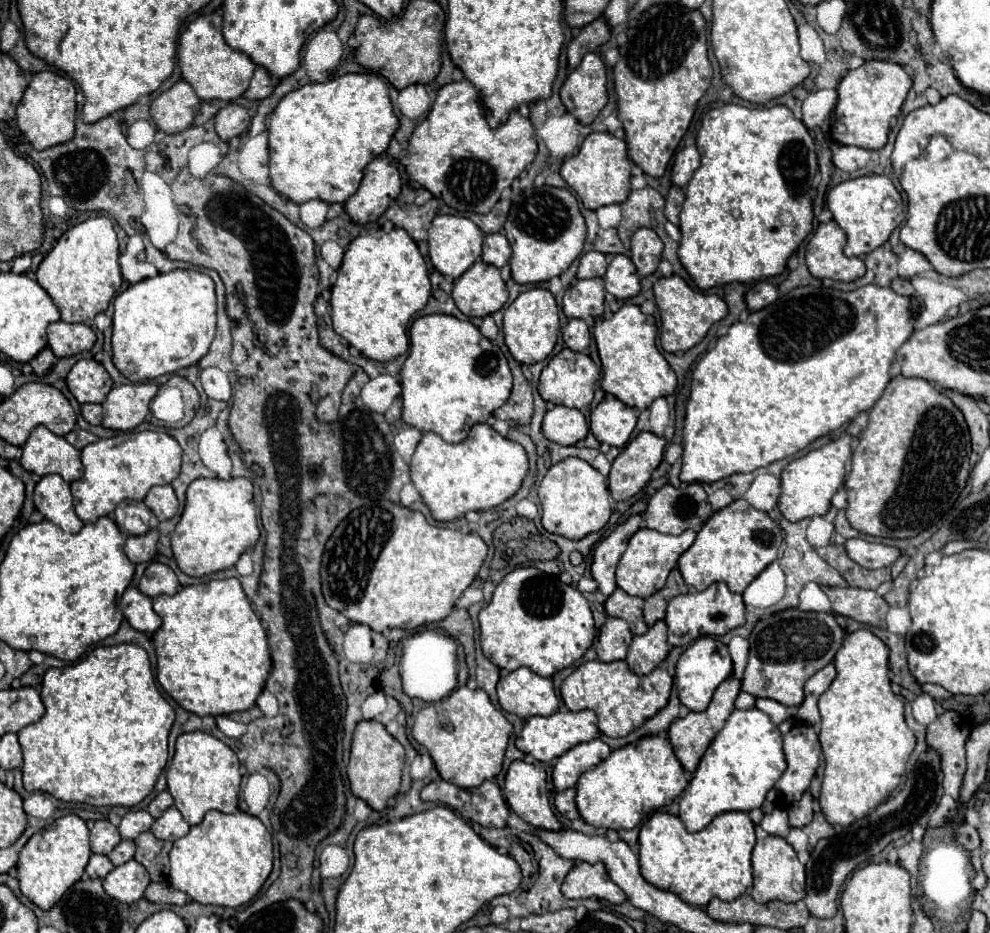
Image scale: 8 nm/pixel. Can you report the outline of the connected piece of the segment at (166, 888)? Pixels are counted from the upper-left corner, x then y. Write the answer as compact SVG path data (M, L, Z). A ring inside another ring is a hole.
M150 883L146 887L144 897L152 903L164 903L164 905L184 905L184 903L188 903L188 897L182 891L176 891L170 883Z

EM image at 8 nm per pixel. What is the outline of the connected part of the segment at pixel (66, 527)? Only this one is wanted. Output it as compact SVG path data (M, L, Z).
M46 475L38 481L34 489L34 505L48 521L66 533L78 533L84 525L74 513L70 485L60 475Z

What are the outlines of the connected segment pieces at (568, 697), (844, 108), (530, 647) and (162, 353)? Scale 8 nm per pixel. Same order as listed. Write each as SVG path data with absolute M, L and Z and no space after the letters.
M588 661L574 669L562 683L560 693L570 711L590 709L598 715L598 729L608 737L626 737L646 719L666 707L672 689L672 677L664 667L656 667L648 675L634 675L624 661Z
M866 61L862 67L848 71L838 85L836 119L830 129L834 141L862 149L880 149L888 141L890 119L900 113L900 107L912 85L910 75L902 65L886 61Z
M520 567L508 573L498 587L490 603L480 611L480 641L484 657L490 659L496 667L514 671L518 667L530 667L534 673L542 677L552 677L556 671L570 667L578 661L592 645L596 635L594 619L590 613L590 605L578 589L564 585L556 575L546 575L536 567Z
M174 269L170 273L158 273L152 279L142 279L130 285L113 300L111 345L114 365L132 383L156 379L164 373L176 373L178 369L196 365L210 349L216 329L216 295L214 281L194 269Z

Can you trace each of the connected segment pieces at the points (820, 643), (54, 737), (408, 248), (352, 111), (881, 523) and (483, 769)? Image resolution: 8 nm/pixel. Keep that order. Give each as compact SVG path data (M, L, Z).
M792 607L792 609L784 609L768 619L764 619L764 621L758 621L748 637L748 643L750 643L750 655L748 655L748 665L746 665L744 677L742 677L742 691L750 693L754 697L774 699L786 707L798 707L804 701L806 679L834 661L836 651L844 643L844 629L836 623L832 613L798 611L796 607Z
M130 643L96 647L74 665L48 669L42 681L42 701L46 707L44 717L18 731L26 791L46 791L60 801L80 801L96 807L132 807L154 789L166 765L174 709L156 689L148 655L142 647Z
M404 229L376 231L368 235L358 235L346 249L344 261L338 269L338 279L332 287L332 323L334 331L344 337L352 347L356 347L364 357L374 361L392 361L408 351L408 323L424 309L430 297L430 279L418 245Z
M348 73L326 83L308 83L294 89L282 97L268 125L272 187L294 203L306 203L310 199L344 203L358 189L362 171L370 159L388 149L396 129L398 117L392 111L388 87L376 73Z
M896 375L888 383L884 395L872 407L868 427L860 433L858 447L852 455L850 473L844 481L848 491L846 519L856 531L864 535L890 539L914 537L942 519L942 515L954 505L960 491L964 489L968 475L970 437L962 413L946 395L936 391L932 383L916 377L906 379Z
M458 687L442 701L424 707L412 725L412 737L428 749L440 777L462 789L474 789L502 771L510 733L510 721L490 703L486 691L468 687Z

